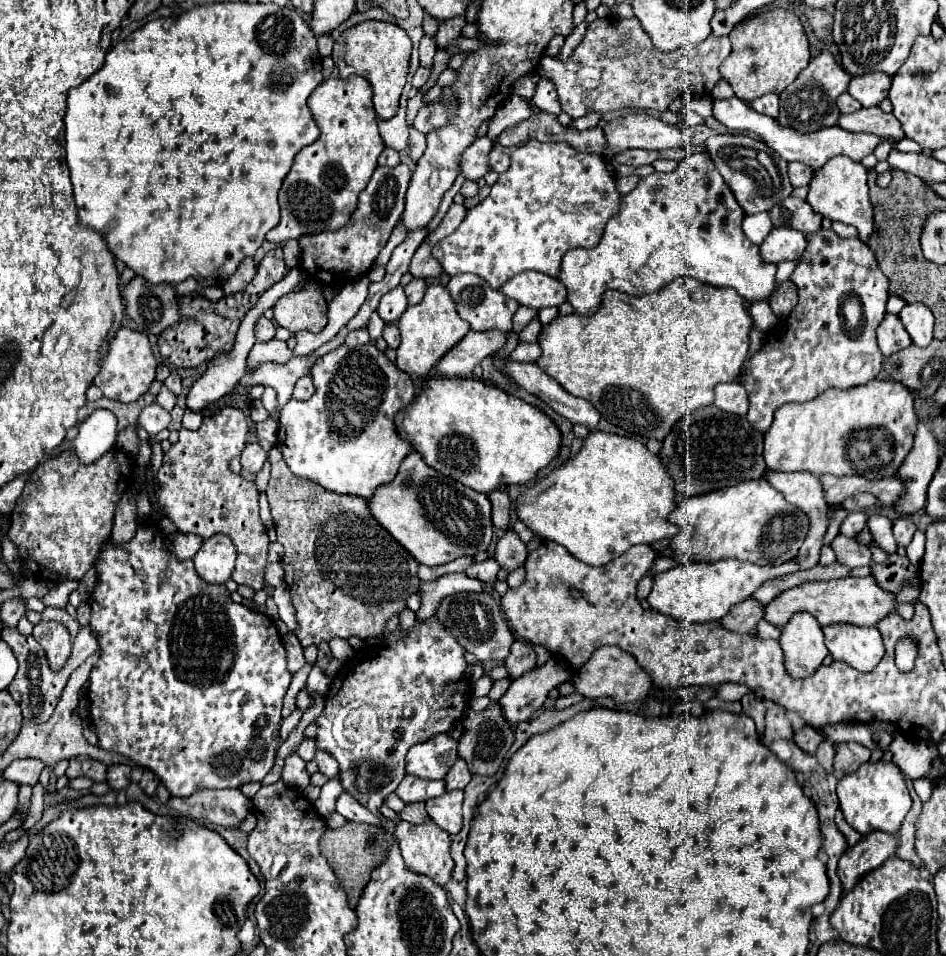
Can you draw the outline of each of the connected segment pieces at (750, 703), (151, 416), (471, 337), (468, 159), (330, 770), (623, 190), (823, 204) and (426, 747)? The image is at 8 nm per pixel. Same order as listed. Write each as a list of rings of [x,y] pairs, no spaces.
[[[744,696],[744,698],[742,698],[742,712],[754,720],[758,734],[762,734],[764,728],[766,728],[766,724],[764,724],[766,704],[764,704],[762,700],[758,700],[756,696]]]
[[[148,404],[140,416],[138,416],[138,424],[148,432],[148,434],[158,434],[160,430],[168,428],[170,424],[170,412],[164,410],[160,404]]]
[[[470,330],[436,366],[438,376],[472,376],[476,364],[480,364],[486,356],[494,356],[508,340],[508,332],[486,330],[474,332]]]
[[[488,136],[476,138],[464,152],[462,162],[460,162],[460,172],[470,178],[470,180],[478,180],[482,176],[486,176],[486,172],[490,172],[490,164],[488,164],[488,154],[494,148],[492,140]]]
[[[316,750],[316,758],[314,758],[314,760],[318,762],[318,770],[320,770],[322,774],[326,774],[326,776],[330,776],[330,778],[338,776],[338,764],[336,764],[336,760],[334,760],[332,754]]]
[[[628,176],[628,178],[616,178],[616,188],[620,194],[628,194],[632,192],[632,188],[638,184],[638,176]]]
[[[836,156],[830,162],[826,162],[818,172],[814,172],[806,202],[812,206],[814,212],[822,214],[828,220],[838,220],[842,224],[856,226],[862,242],[870,240],[874,214],[872,202],[868,198],[868,170],[862,164],[848,160],[848,156]]]
[[[448,734],[434,736],[426,744],[412,746],[406,756],[406,772],[420,778],[442,780],[458,758],[456,746],[458,742]]]

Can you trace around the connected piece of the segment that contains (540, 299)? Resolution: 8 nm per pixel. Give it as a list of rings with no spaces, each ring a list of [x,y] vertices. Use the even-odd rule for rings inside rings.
[[[520,272],[510,278],[500,292],[508,298],[514,298],[518,304],[528,308],[546,308],[546,306],[560,306],[566,302],[566,286],[558,278],[544,276],[540,272]]]

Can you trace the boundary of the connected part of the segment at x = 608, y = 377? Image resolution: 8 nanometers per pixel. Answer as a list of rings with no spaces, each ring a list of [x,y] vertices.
[[[678,276],[676,280],[672,280],[670,284],[666,284],[664,288],[660,288],[658,292],[646,294],[646,296],[630,296],[618,290],[608,290],[604,292],[604,300],[602,306],[596,314],[592,316],[580,316],[580,314],[570,314],[570,316],[558,316],[552,320],[552,324],[548,324],[544,328],[544,332],[540,334],[540,348],[542,348],[542,356],[540,362],[536,362],[548,376],[552,376],[566,392],[570,392],[572,396],[584,398],[588,400],[604,420],[608,420],[614,426],[624,428],[630,434],[642,436],[642,438],[656,438],[656,440],[664,440],[668,436],[668,432],[672,430],[672,426],[682,420],[682,416],[688,416],[690,412],[702,408],[702,406],[710,406],[714,402],[714,386],[718,382],[734,382],[742,370],[742,362],[746,358],[748,352],[748,334],[752,328],[752,320],[744,310],[744,298],[732,290],[726,288],[716,288],[710,284],[704,284],[696,278],[688,278],[688,276]]]

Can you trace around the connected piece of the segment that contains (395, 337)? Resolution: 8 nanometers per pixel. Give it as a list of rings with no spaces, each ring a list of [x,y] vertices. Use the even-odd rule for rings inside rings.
[[[386,324],[384,326],[384,332],[382,332],[382,338],[386,340],[386,344],[388,344],[388,348],[398,348],[398,344],[400,344],[400,334],[398,334],[398,326],[396,324]]]

